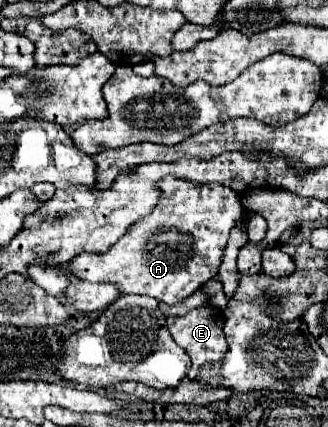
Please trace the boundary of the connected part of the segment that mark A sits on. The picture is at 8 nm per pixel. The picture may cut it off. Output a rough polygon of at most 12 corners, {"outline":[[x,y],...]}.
{"outline":[[168,175],[70,275],[166,305],[218,275],[240,197]]}

